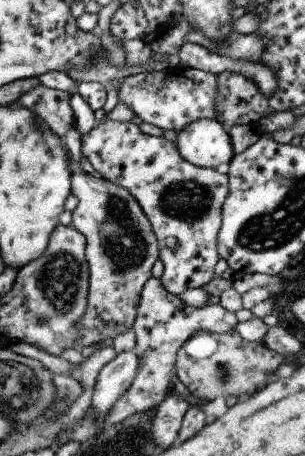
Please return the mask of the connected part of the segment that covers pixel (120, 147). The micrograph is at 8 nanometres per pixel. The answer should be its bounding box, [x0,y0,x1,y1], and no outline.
[81,119,230,296]

